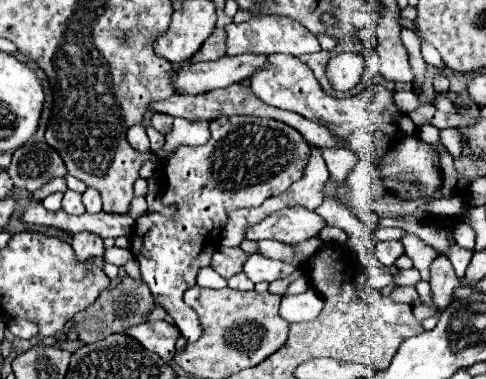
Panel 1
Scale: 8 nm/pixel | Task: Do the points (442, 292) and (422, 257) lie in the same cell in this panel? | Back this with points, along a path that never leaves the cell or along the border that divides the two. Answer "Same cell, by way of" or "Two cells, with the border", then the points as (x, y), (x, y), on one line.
Two cells, with the border (429, 281), (431, 277), (429, 270), (430, 265), (432, 264), (432, 261), (434, 259), (437, 259), (437, 256), (440, 256), (441, 254)

